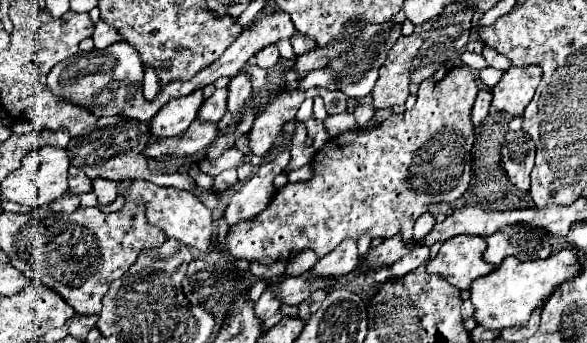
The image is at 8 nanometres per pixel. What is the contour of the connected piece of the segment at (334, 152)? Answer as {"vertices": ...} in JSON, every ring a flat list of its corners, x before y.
{"vertices":[[455,67,451,69,441,83,435,83,433,79,427,79,419,85,419,97,417,97,417,103,411,111,405,111,401,115,391,115,385,123,381,123,379,127,375,129,355,129,355,131,349,131,349,133,343,133,331,141,327,141,327,145,317,151,317,155,313,157,313,171,315,175,305,181,305,183,289,183,285,185,283,189,279,189,271,201,271,205,259,213,257,217,249,219,249,221,241,221,237,225,233,225,233,229,229,231,227,239,225,239,225,245,229,249,229,253,237,259,247,259,247,261,259,261,263,265,273,265,275,261,289,261,293,259,295,255,299,255,303,249,313,249,319,257,325,257,329,251,333,251,341,239,349,239,349,237,361,237,361,235,371,235,371,237,393,237,393,235,403,235,405,241,409,241,413,237,413,225,417,221,417,217,421,213,425,213,429,209,431,203,453,203,457,201,459,197,463,197,463,193,467,191,469,187,469,181,471,181,471,147,473,147,473,141,475,141,475,135,473,135,473,123,471,123,471,109,473,109,473,101,479,93,479,85,477,85,477,77,475,73,469,69,469,67]]}

